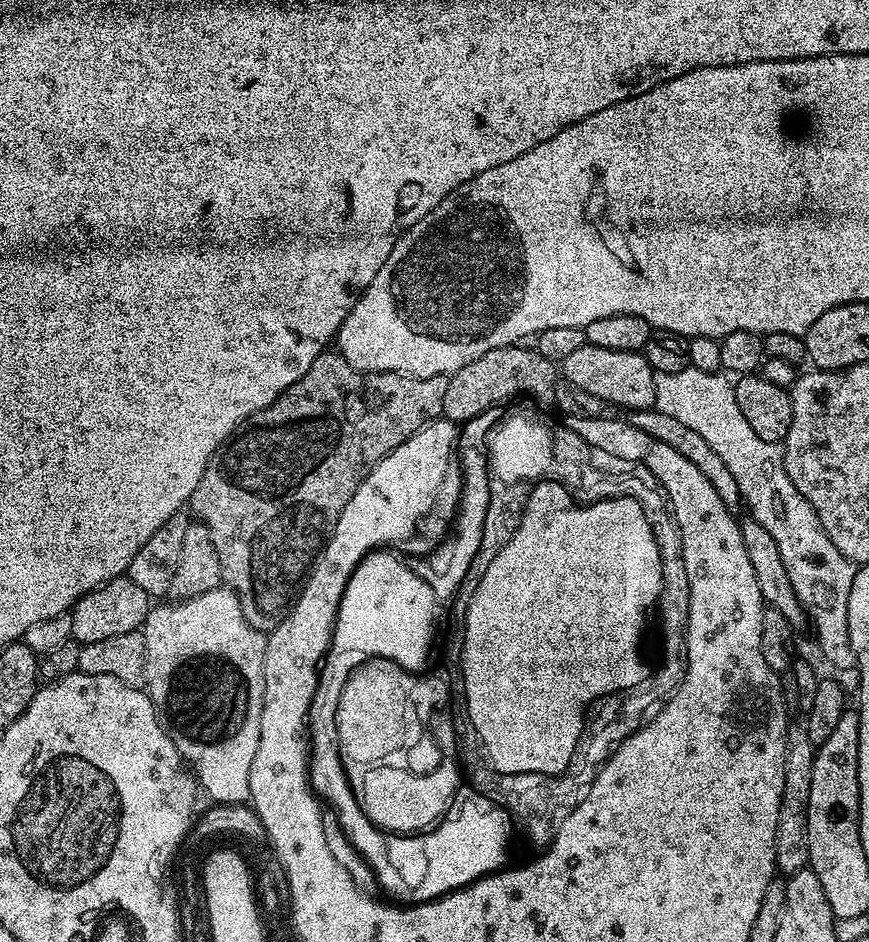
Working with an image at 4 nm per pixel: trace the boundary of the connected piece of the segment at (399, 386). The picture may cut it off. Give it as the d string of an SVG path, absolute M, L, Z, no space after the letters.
M326 350L318 358L314 358L310 370L306 370L306 374L302 374L302 378L294 382L294 386L290 386L277 400L270 402L270 406L250 414L225 438L222 446L218 446L194 490L190 512L199 523L206 526L206 530L210 530L210 538L214 538L214 550L218 550L218 562L222 566L221 581L238 598L242 614L246 622L250 622L250 626L267 634L273 632L286 619L292 605L296 603L296 597L300 595L300 589L304 587L305 579L311 572L320 549L331 536L342 510L346 510L346 502L354 498L354 490L362 486L370 470L374 470L374 466L378 466L378 462L382 462L382 458L386 458L390 450L402 446L406 438L423 428L429 420L441 419L448 379L448 376L403 376L400 372L360 372L350 366L350 362L346 362L346 358L341 356L339 351Z

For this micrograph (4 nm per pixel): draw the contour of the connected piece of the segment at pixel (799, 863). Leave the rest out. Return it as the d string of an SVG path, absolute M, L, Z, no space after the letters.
M789 723L782 806L778 810L778 830L774 842L776 870L785 877L790 877L798 870L808 867L808 799L810 798L810 774L814 774L816 749L817 745L810 742L810 734L803 723Z

